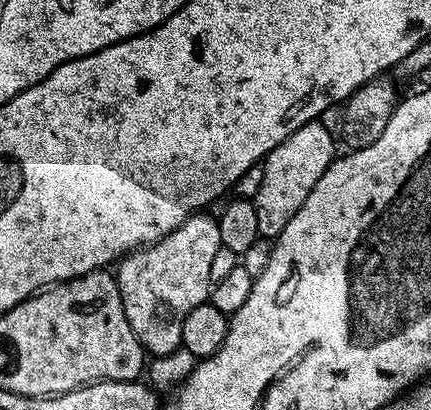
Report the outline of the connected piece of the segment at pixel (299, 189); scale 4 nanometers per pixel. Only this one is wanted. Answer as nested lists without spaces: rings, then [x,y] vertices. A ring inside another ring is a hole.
[[[311,122],[288,134],[288,138],[284,138],[284,142],[280,142],[280,146],[273,148],[261,161],[264,179],[260,181],[260,190],[256,190],[252,198],[256,206],[256,218],[260,218],[259,237],[276,238],[284,226],[292,222],[292,214],[304,206],[304,198],[312,194],[312,186],[320,182],[324,170],[328,170],[328,166],[336,159],[334,142],[334,134],[328,133],[318,122]]]

